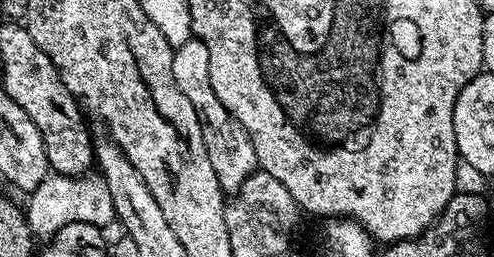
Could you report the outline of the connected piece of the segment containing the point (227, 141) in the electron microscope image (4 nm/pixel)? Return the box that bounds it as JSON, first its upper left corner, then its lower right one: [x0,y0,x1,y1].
[172,39,258,190]

